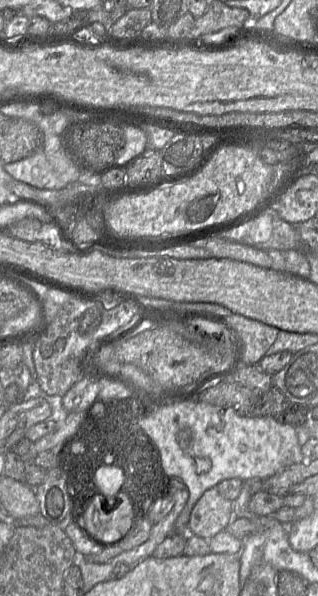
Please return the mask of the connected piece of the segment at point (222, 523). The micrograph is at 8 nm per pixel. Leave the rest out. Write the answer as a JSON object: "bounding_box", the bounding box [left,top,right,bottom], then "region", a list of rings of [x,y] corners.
{"bounding_box":[188,486,232,538],"region":[[[217,486],[206,490],[191,512],[188,535],[212,538],[232,522],[232,512],[232,501],[224,498]]]}

